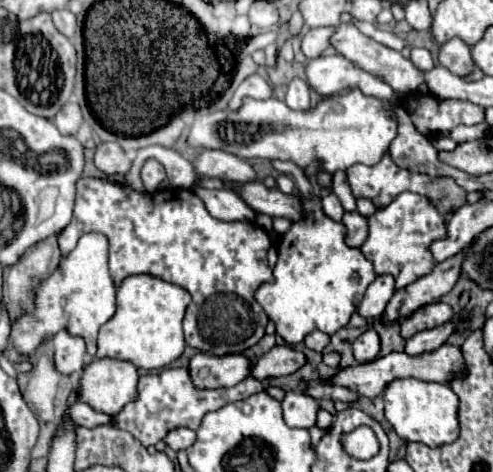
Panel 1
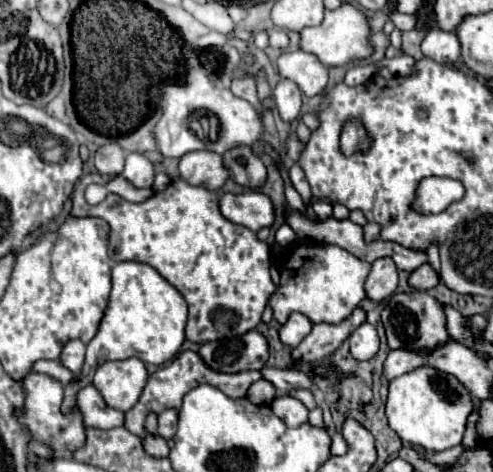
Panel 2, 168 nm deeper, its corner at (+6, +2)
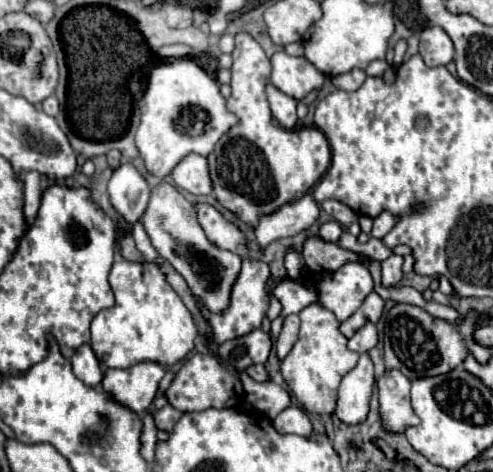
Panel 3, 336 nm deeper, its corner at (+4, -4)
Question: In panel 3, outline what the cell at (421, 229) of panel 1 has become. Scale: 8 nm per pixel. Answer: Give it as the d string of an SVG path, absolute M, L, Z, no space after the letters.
M383 211L379 217L373 219L373 233L371 235L377 237L377 239L383 239L391 231L393 225L395 225L395 217L391 213Z

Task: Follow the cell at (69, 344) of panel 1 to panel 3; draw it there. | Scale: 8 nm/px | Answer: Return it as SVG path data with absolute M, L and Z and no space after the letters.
M89 343L79 347L79 351L75 351L75 355L71 357L71 363L73 363L75 375L79 375L79 379L83 379L83 383L87 383L91 387L97 387L101 383L101 379L103 379L101 361L97 359L97 355Z

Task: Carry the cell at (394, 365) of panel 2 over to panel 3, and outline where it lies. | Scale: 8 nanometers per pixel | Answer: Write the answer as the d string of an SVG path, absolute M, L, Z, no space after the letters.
M385 371L385 375L377 381L377 389L379 415L387 433L401 435L407 427L419 423L409 401L411 381L401 371Z

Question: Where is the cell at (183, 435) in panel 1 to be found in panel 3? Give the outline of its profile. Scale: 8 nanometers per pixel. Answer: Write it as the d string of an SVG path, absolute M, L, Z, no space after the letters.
M165 405L165 407L161 407L161 409L153 409L151 415L153 415L153 419L155 419L157 429L171 431L171 427L177 423L181 411L175 411L171 405Z

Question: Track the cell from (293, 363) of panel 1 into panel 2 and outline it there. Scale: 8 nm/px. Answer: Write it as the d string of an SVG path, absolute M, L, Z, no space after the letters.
M355 309L351 317L347 317L341 325L313 325L313 331L305 341L301 341L293 351L291 359L293 361L321 361L323 357L331 355L347 337L353 329L357 329L365 321L365 311Z

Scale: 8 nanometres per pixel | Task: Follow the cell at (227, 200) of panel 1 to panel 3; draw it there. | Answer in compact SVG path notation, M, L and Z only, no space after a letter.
M307 193L301 201L287 203L287 207L281 207L275 215L261 219L259 227L255 229L259 249L263 251L275 239L291 237L309 229L319 219L319 211L319 203Z

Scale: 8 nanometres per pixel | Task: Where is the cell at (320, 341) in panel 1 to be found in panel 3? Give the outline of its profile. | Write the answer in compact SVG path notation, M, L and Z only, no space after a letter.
M287 315L287 317L283 319L281 335L279 335L277 343L275 343L275 351L277 351L279 361L283 361L283 359L289 355L291 347L295 345L297 335L299 335L299 317L297 317L297 315Z

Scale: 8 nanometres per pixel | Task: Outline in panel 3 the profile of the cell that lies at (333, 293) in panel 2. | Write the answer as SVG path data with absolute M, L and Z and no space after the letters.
M345 263L339 271L327 273L319 285L319 303L335 313L339 321L349 319L373 291L373 279L361 263Z

